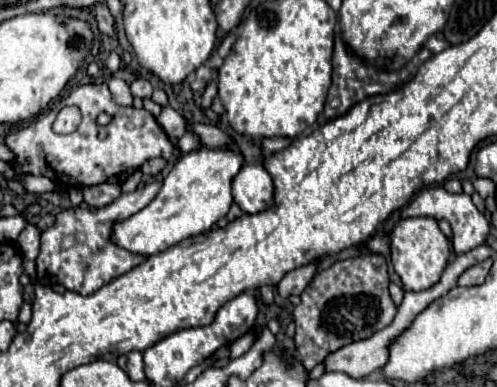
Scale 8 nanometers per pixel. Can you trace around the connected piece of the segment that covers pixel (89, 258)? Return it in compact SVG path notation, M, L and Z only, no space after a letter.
M148 183L132 193L120 193L118 199L98 209L72 207L60 211L56 215L56 223L42 233L42 247L40 255L36 257L38 283L46 285L46 281L52 281L80 295L90 295L102 285L116 279L118 275L124 275L126 271L142 263L146 257L122 251L122 247L114 247L114 243L110 243L110 227L118 219L126 219L134 215L134 211L146 207L146 203L150 203L150 199L154 199L154 195L158 193L160 185L162 183Z

